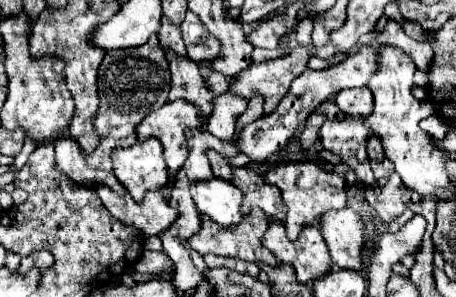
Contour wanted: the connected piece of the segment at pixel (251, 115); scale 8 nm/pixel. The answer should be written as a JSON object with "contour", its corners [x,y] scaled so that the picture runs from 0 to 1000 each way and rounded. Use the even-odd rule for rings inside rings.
{"contour":[[[555,316],[537,384],[529,384],[529,397],[520,404],[520,438],[533,438],[546,411],[559,411],[572,391],[577,391],[577,330],[572,330],[572,316]]]}

